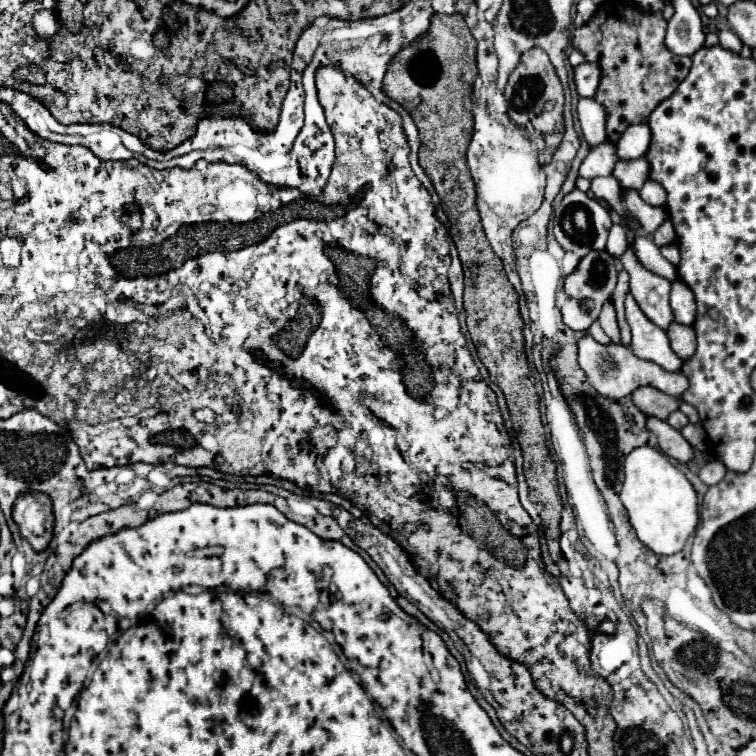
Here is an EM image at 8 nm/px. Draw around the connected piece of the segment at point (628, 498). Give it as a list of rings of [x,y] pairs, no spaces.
[[[635,448],[625,460],[625,482],[619,494],[637,538],[655,554],[665,556],[683,550],[685,540],[695,532],[699,522],[697,494],[685,474],[677,470],[671,460],[675,459],[657,448]]]

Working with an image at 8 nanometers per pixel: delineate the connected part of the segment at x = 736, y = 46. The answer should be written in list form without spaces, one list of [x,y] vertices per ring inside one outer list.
[[[721,30],[719,32],[719,44],[727,50],[733,50],[733,52],[739,52],[743,42],[737,38],[737,34],[733,34],[731,30]]]

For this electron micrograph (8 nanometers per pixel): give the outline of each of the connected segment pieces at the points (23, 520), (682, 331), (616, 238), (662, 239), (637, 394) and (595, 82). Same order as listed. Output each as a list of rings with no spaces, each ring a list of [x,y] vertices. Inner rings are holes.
[[[41,492],[19,496],[13,508],[13,520],[19,526],[19,534],[29,540],[33,550],[41,552],[47,548],[53,536],[53,512],[49,496]]]
[[[673,322],[667,330],[667,336],[671,340],[671,348],[673,352],[685,362],[689,360],[689,356],[693,356],[695,348],[697,348],[697,336],[693,332],[691,326],[683,326],[683,324],[677,324]]]
[[[613,224],[609,230],[609,240],[607,240],[607,252],[613,258],[619,258],[627,248],[627,240],[625,240],[625,228],[621,224]]]
[[[665,220],[665,224],[661,224],[661,228],[657,228],[657,232],[653,234],[653,242],[657,246],[665,246],[665,244],[671,244],[673,240],[675,240],[673,224],[671,224],[671,220]]]
[[[653,386],[637,388],[633,392],[633,402],[645,416],[655,416],[659,420],[665,420],[671,412],[675,412],[679,408],[677,398],[663,394],[661,390],[657,390]]]
[[[583,62],[575,68],[575,86],[577,86],[577,92],[579,96],[585,96],[585,98],[593,98],[597,86],[599,86],[599,66],[597,64],[591,64],[591,62]]]

